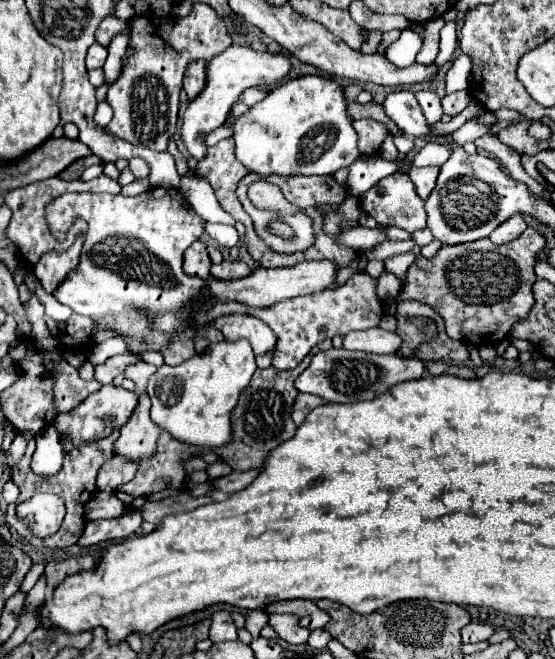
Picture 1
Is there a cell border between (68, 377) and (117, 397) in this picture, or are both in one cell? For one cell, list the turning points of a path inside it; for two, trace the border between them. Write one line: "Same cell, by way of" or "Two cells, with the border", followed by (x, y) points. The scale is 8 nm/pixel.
Two cells, with the border (57, 414), (73, 410), (78, 404), (80, 404), (80, 402), (83, 402), (88, 396), (90, 396), (90, 394), (97, 392), (101, 388), (101, 385)

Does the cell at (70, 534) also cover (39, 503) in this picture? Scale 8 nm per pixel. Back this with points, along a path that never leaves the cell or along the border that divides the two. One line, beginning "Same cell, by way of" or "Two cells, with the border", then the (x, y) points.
Two cells, with the border (16, 506), (23, 501), (29, 500), (37, 493), (55, 494), (64, 500), (66, 516), (58, 532), (47, 538), (38, 538), (28, 528)

